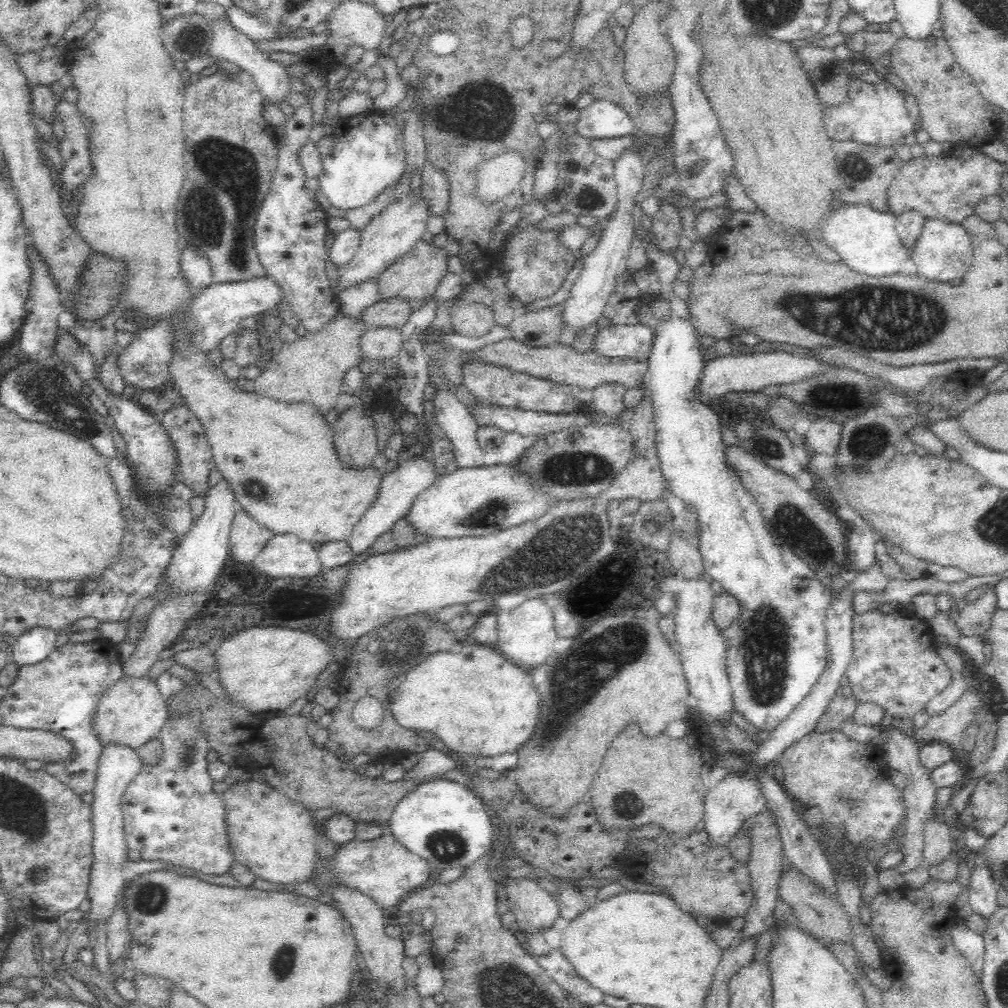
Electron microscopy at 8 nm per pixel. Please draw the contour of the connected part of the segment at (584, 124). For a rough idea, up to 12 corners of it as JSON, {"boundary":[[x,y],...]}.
{"boundary":[[602,100],[580,111],[574,133],[590,140],[634,131],[622,108]]}

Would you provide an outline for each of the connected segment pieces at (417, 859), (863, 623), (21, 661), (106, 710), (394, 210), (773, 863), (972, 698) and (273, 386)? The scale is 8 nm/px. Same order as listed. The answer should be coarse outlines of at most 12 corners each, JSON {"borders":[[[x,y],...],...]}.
{"borders":[[[336,812],[343,845],[309,882],[344,881],[380,907],[432,883],[435,871],[392,834],[356,839],[360,820]],[[853,619],[858,704],[912,721],[952,672],[926,620]],[[37,627],[17,638],[13,661],[19,667],[43,662],[56,649],[62,630]],[[123,673],[101,694],[102,746],[128,743],[143,763],[163,750],[167,702],[148,673]],[[421,196],[388,204],[337,268],[334,297],[414,248],[431,216]],[[774,811],[749,820],[754,900],[741,938],[776,927],[788,868]],[[968,687],[956,702],[914,728],[919,747],[950,744],[967,761],[961,746],[964,728],[982,705],[980,692]],[[339,308],[285,343],[255,393],[327,414],[363,360],[361,314]]]}

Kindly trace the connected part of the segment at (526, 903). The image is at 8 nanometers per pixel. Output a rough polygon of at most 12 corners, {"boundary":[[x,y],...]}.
{"boundary":[[504,877],[509,908],[528,936],[560,917],[557,899],[528,878]]}

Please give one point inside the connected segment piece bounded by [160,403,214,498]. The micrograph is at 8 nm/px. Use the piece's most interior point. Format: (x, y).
(195, 455)

